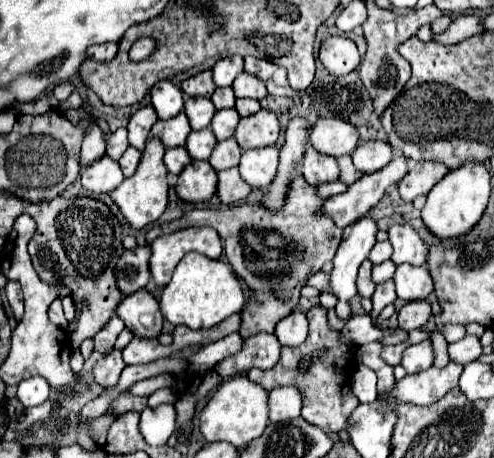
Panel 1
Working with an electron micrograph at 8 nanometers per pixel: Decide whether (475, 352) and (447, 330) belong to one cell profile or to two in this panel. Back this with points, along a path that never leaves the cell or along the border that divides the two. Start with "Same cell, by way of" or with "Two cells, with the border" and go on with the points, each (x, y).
Two cells, with the border (449, 344), (453, 344), (453, 342), (459, 342), (461, 338), (465, 338), (465, 336), (467, 335)

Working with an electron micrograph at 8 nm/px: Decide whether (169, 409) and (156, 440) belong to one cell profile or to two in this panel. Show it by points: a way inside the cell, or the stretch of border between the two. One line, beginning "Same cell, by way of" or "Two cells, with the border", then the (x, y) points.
Same cell, by way of (157, 425)

